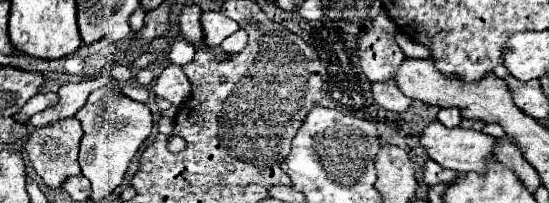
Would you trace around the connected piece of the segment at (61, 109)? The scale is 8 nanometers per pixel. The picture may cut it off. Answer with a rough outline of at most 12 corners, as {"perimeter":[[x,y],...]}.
{"perimeter":[[108,78],[67,83],[59,89],[55,109],[29,117],[33,127],[45,127],[75,117],[89,93]]}

